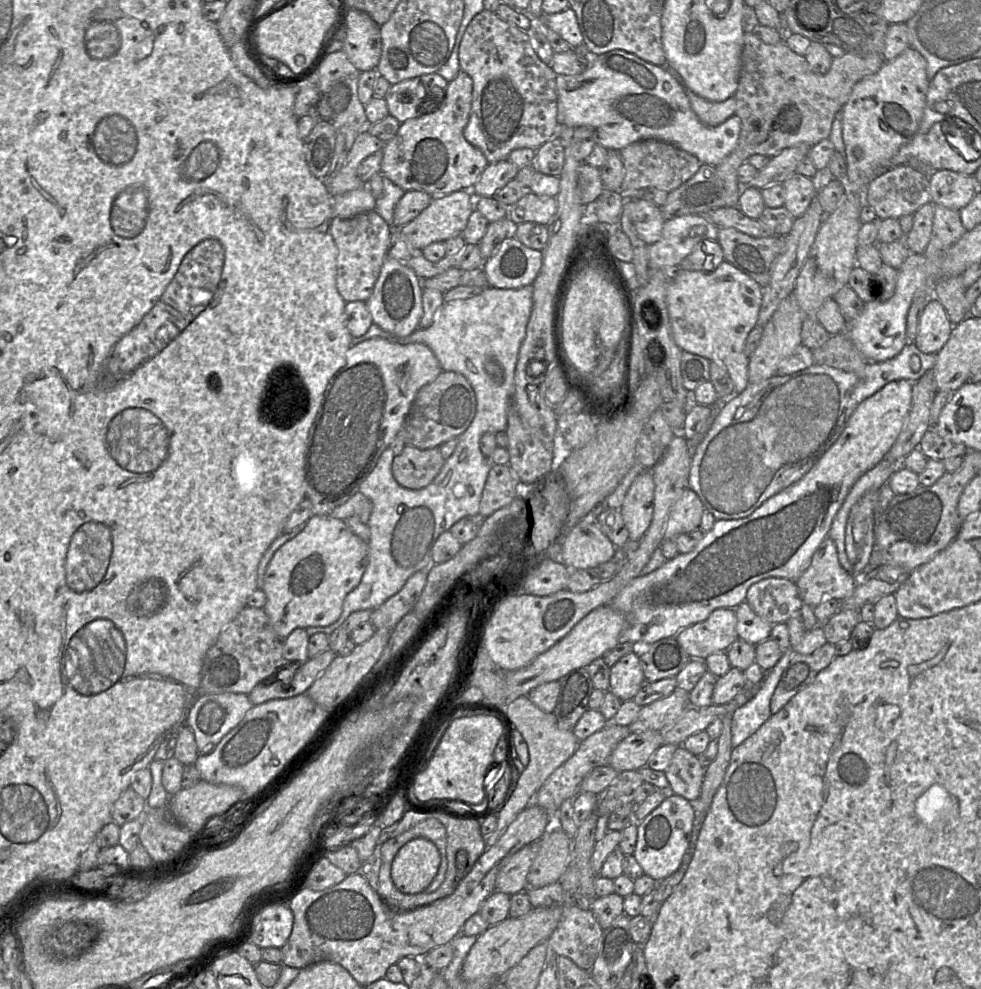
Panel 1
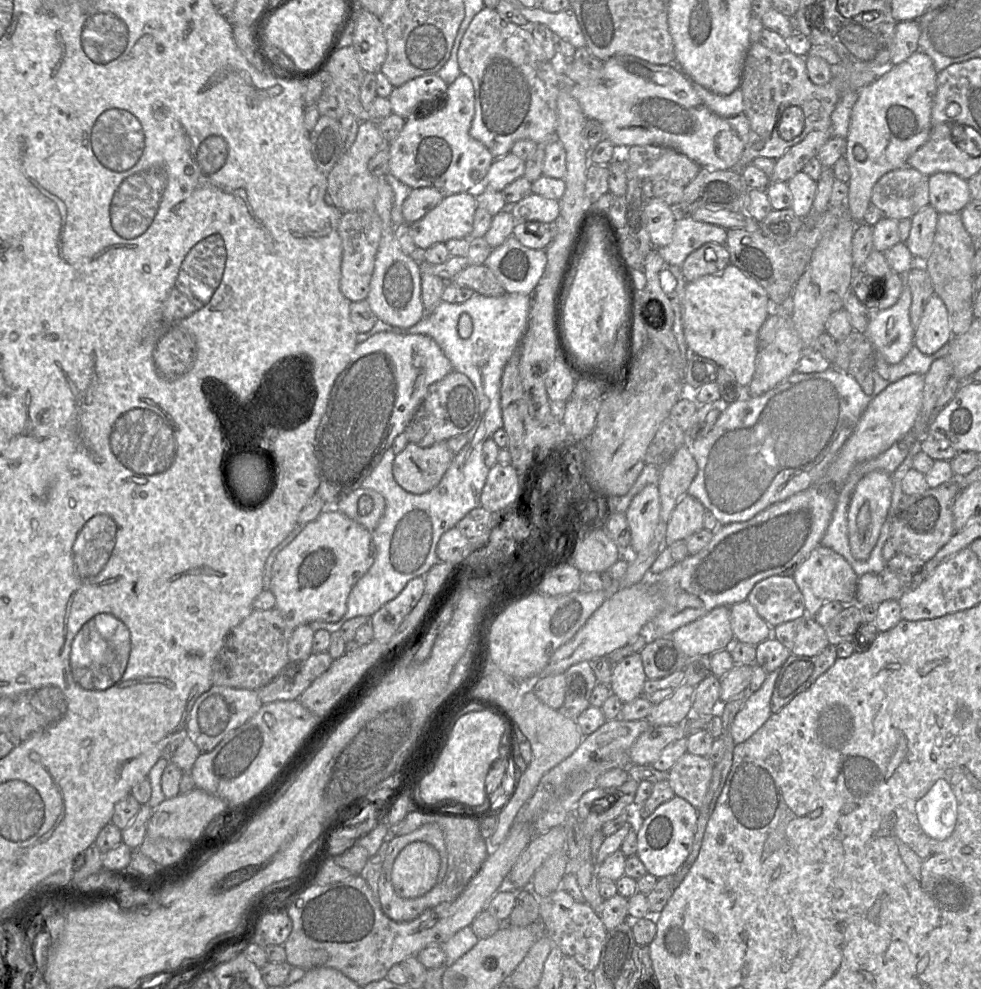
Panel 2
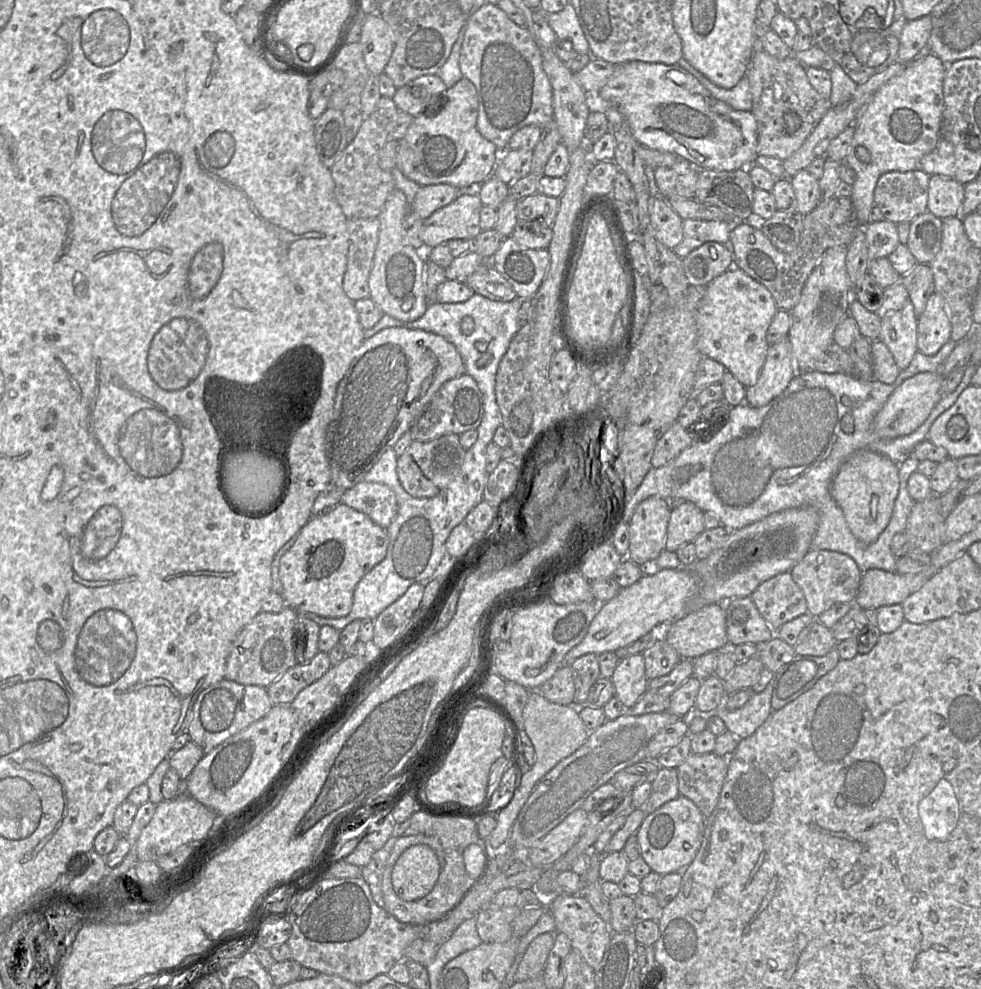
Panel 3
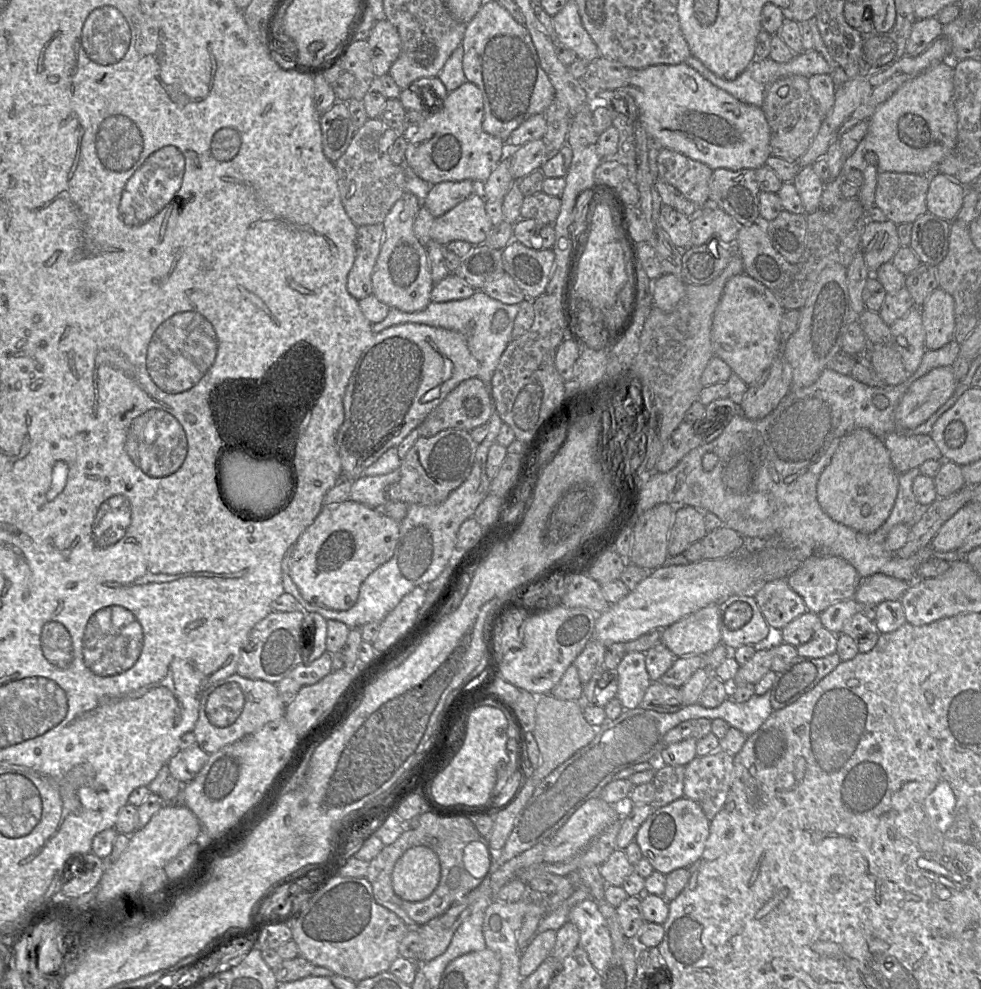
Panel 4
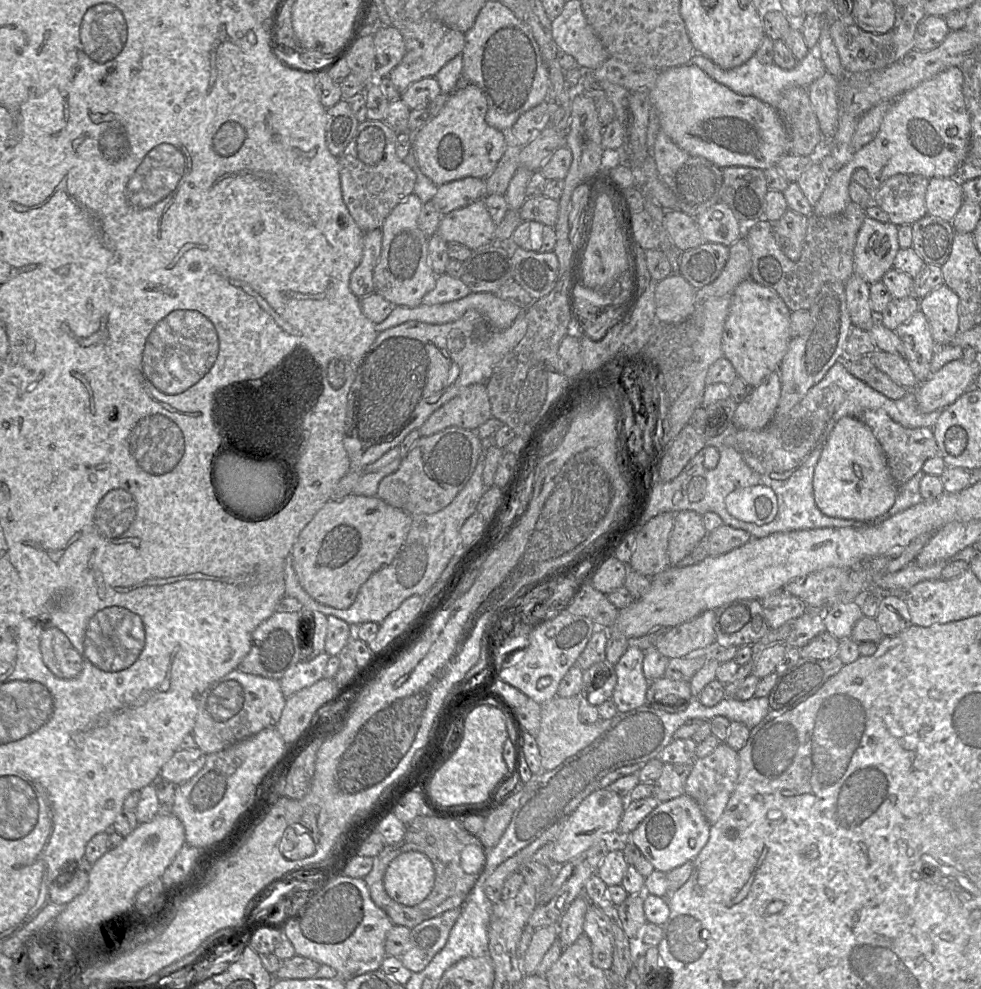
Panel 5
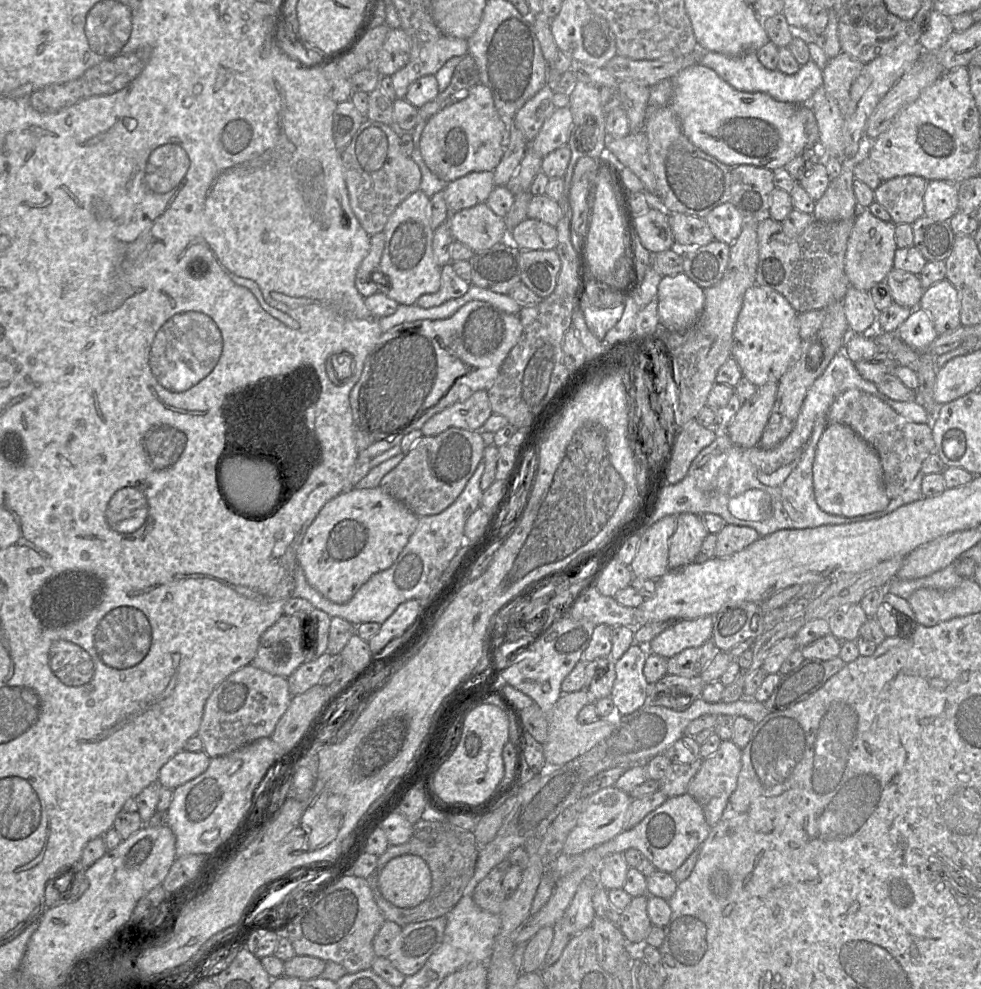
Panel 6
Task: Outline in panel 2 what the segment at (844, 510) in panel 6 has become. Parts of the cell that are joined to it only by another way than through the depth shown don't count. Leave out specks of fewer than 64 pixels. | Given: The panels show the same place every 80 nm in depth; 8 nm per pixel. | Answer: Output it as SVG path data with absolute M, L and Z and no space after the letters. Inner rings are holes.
M872 471L856 485L848 508L848 536L851 553L858 560L866 560L874 548L883 524L888 518L892 500L893 482L890 474Z

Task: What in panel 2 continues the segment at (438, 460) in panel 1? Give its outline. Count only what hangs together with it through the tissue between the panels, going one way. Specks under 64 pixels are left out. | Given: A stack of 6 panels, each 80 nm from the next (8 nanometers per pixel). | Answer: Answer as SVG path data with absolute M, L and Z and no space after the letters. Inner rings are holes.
M447 441L437 442L429 447L408 442L394 459L394 479L409 493L427 493L439 484L455 455Z

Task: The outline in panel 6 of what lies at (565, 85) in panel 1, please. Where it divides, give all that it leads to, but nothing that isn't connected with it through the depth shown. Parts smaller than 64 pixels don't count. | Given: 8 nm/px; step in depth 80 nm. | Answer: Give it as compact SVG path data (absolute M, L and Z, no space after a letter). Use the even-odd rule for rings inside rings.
M699 63L676 74L670 106L687 138L700 150L725 165L753 165L769 170L783 168L807 146L806 123L815 117L808 103L774 99L763 92L736 90L713 69Z

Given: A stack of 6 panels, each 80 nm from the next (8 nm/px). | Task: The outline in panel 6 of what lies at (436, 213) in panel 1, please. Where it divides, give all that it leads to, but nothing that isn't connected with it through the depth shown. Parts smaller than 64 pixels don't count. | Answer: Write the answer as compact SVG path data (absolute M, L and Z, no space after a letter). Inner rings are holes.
M485 202L450 213L446 223L454 240L473 252L489 249L508 238L504 218L497 216Z

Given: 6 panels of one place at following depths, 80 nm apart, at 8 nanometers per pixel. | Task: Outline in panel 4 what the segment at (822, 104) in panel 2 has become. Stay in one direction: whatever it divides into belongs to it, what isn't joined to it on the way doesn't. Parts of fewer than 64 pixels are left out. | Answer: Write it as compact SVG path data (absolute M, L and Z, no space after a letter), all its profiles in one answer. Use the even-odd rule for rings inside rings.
M802 75L782 77L773 82L765 92L761 109L771 130L771 155L787 161L797 161L808 150L825 116L811 95L808 78Z

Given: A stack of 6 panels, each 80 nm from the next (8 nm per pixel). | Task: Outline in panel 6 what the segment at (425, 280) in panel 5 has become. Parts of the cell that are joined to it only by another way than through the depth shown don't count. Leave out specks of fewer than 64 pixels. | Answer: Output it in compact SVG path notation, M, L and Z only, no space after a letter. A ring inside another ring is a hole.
M416 190L395 208L383 230L385 245L378 270L374 271L375 285L379 293L401 305L414 305L420 296L436 293L441 286L441 267L437 264L432 250L434 230L430 226L426 213L429 200L430 198L423 191Z

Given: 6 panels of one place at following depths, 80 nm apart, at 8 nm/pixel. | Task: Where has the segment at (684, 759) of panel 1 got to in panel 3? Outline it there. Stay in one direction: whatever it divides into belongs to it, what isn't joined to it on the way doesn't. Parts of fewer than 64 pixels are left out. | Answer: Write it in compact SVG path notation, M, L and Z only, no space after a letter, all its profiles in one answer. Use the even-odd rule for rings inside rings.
M714 752L691 753L677 767L679 794L691 800L705 819L717 806L727 770L728 760Z

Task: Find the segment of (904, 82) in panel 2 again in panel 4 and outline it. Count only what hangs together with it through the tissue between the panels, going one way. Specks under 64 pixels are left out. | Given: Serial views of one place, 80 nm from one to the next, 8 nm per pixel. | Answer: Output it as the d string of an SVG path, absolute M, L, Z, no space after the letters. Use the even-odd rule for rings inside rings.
M943 60L904 83L885 102L883 102L868 119L869 126L865 137L858 144L856 150L848 156L839 175L826 181L821 196L820 208L831 209L842 199L841 187L847 181L847 175L852 169L863 174L863 184L859 187L858 200L867 212L875 206L875 194L878 175L884 172L906 172L932 175L937 171L940 162L953 150L957 141L958 117L953 103L954 68L951 60ZM867 152L877 155L877 163L870 164L865 160Z

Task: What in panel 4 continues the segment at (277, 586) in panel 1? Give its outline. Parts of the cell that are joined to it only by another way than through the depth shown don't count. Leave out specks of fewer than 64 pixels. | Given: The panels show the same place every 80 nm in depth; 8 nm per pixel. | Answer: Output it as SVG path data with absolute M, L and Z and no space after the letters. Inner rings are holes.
M349 499L322 507L313 523L304 530L291 549L290 577L306 601L330 610L348 610L355 604L362 582L392 557L399 530L400 523L394 519Z

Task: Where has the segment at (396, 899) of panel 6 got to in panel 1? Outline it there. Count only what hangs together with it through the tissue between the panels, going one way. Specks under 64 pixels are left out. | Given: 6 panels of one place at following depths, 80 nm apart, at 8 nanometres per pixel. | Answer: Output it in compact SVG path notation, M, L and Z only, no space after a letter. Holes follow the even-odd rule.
M414 838L403 845L394 857L392 881L402 893L424 892L435 878L440 863L440 852L432 841Z

